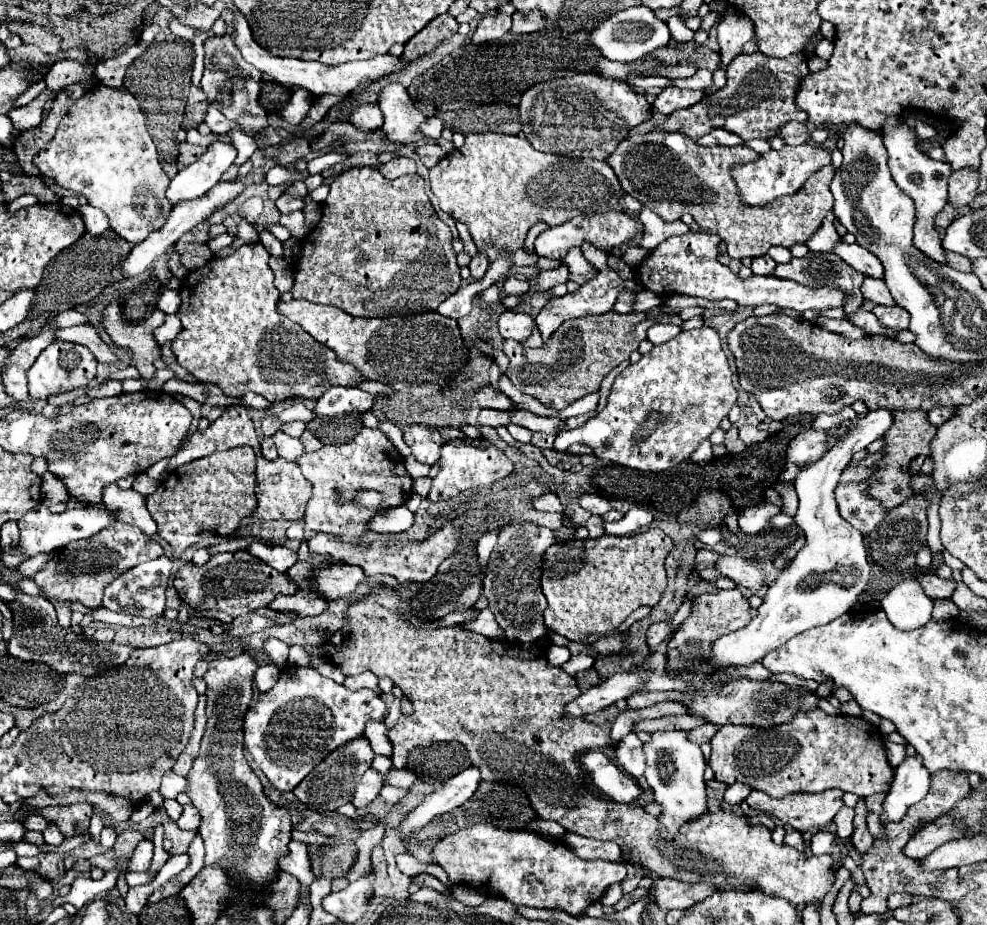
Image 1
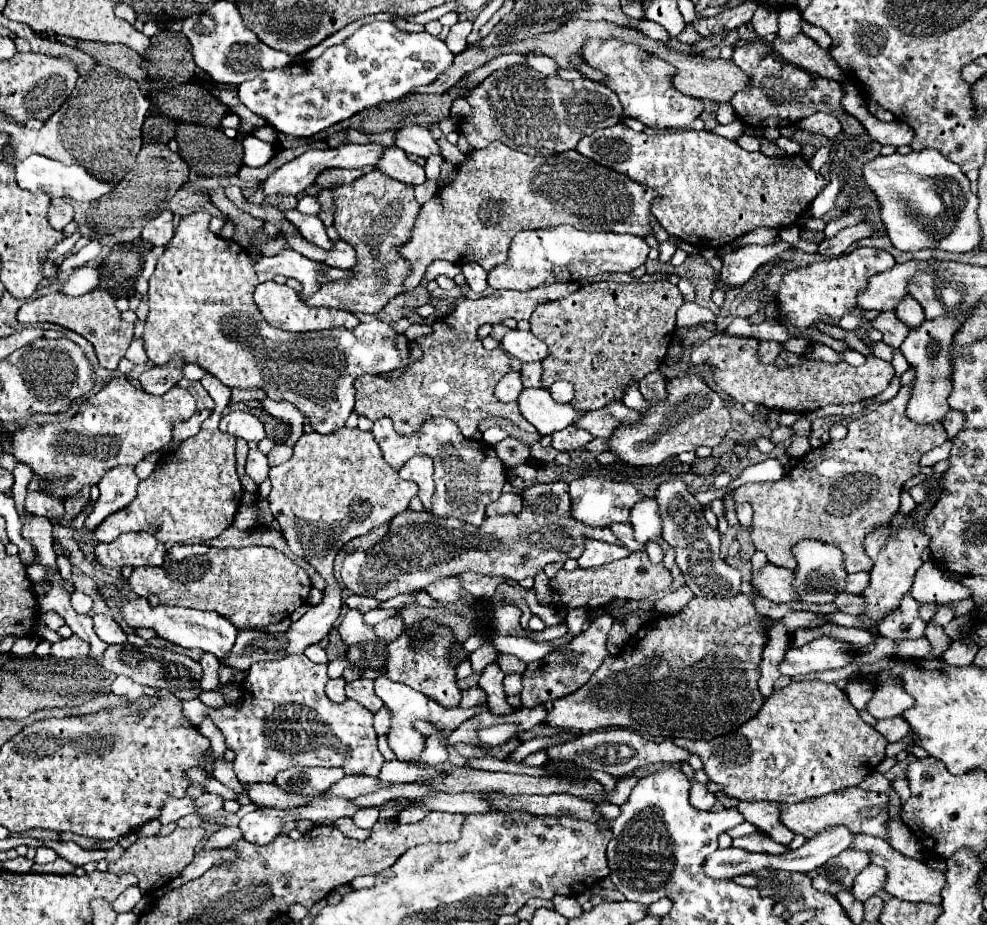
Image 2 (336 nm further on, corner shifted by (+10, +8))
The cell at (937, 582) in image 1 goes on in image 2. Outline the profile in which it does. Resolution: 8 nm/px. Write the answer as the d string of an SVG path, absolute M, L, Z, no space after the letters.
M849 573L847 583L845 583L845 593L859 595L869 583L869 573Z

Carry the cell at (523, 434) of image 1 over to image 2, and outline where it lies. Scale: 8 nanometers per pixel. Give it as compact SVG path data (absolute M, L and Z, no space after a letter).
M511 371L511 373L507 373L507 375L497 383L495 395L497 395L499 401L509 403L509 401L517 401L521 389L523 389L523 385L521 385L521 375L519 375L517 371Z

